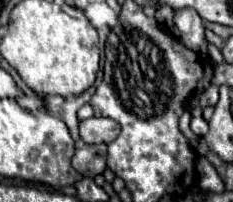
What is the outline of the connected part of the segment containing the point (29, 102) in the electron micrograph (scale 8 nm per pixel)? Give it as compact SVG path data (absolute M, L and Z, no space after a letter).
M21 95L21 97L17 99L17 103L19 103L21 107L25 107L25 109L31 109L31 111L35 111L35 109L45 109L45 97L41 97L41 95L33 95L33 97Z

